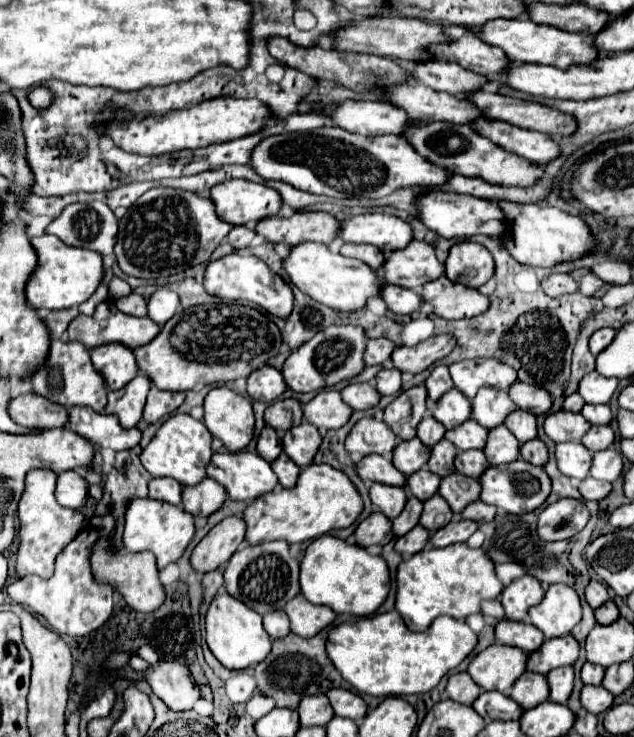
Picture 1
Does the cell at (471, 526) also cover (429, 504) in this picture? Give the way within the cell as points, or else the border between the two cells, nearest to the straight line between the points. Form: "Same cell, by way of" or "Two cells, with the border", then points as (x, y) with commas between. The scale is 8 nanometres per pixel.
Two cells, with the border (431, 532), (437, 531), (437, 528), (444, 527), (444, 525), (447, 525), (448, 523), (450, 523), (450, 521), (453, 521), (453, 518), (456, 517)

